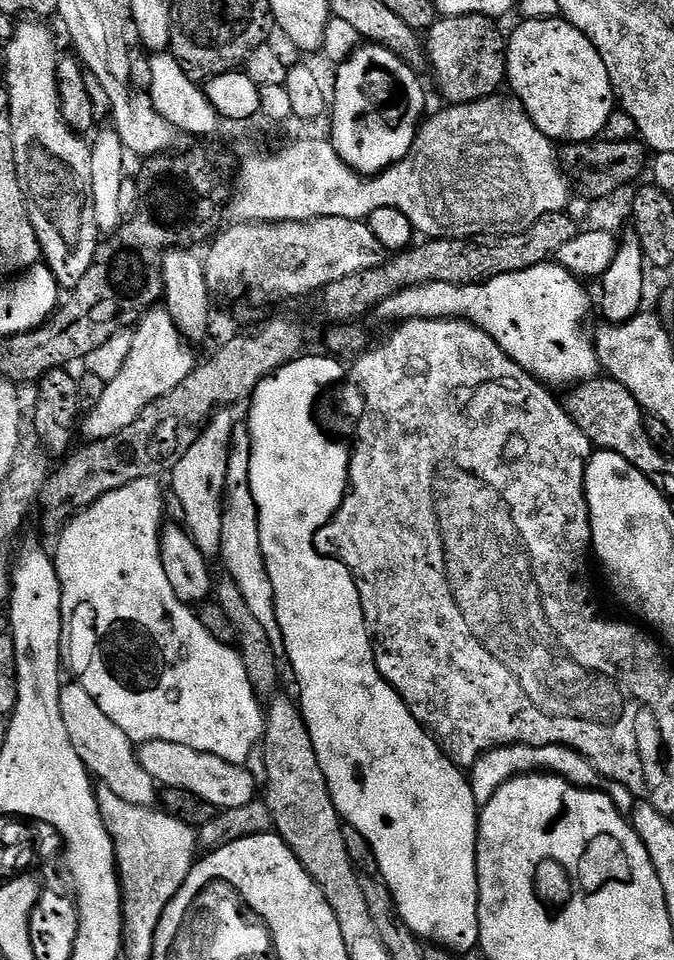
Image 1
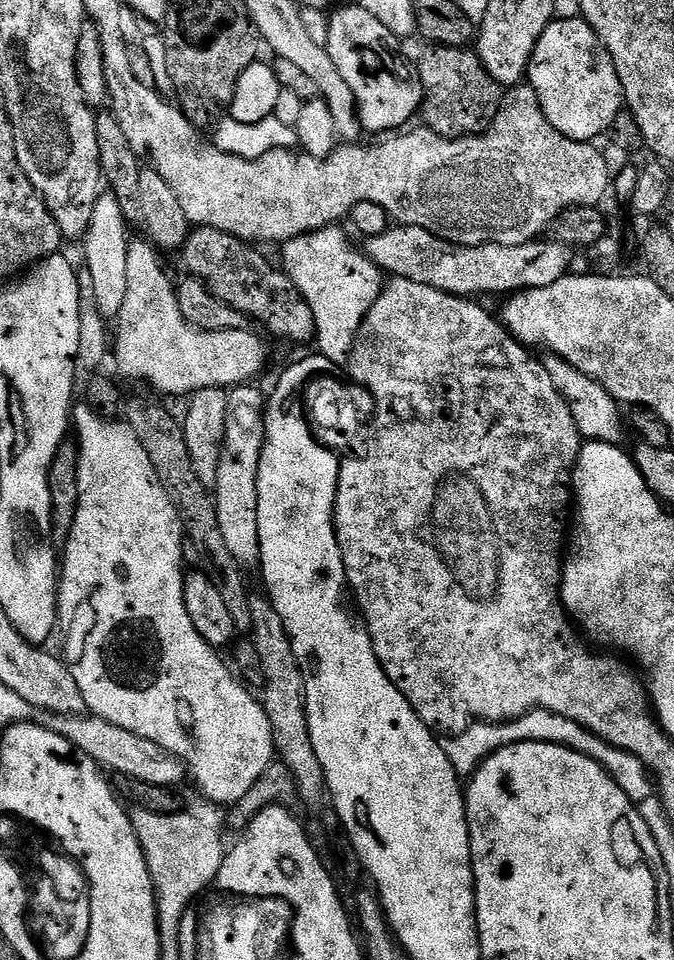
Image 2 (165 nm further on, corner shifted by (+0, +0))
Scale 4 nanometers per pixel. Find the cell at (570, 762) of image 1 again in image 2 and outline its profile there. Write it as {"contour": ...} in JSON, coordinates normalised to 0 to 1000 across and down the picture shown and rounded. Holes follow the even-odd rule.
{"contour":[[[803,738],[782,742],[767,750],[699,754],[685,765],[665,767],[657,772],[657,777],[662,781],[662,790],[668,790],[668,798],[674,798],[677,807],[694,810],[721,790],[727,790],[739,781],[788,771],[840,777],[858,785],[869,785],[869,790],[881,790],[881,794],[887,794],[887,798],[893,798],[893,802],[899,802],[905,806],[905,810],[911,810],[911,815],[917,815],[917,819],[923,819],[926,826],[945,840],[958,835],[961,829],[969,828],[970,814],[961,807],[961,800],[947,790],[941,790],[941,785],[935,785],[929,781],[917,781],[917,777],[905,777],[905,773],[899,773],[890,767],[869,760],[858,752],[846,752],[846,748],[834,748],[834,744],[822,744]]]}

